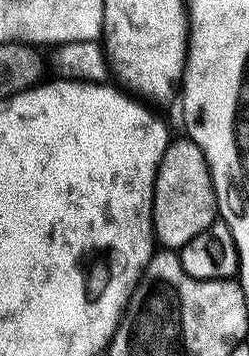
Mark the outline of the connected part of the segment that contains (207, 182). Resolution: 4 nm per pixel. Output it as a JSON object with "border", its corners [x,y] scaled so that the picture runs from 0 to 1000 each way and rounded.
{"border":[[[755,385],[727,388],[671,399],[618,511],[618,657],[667,699],[723,699],[819,654],[884,604],[843,466],[803,407]]]}

